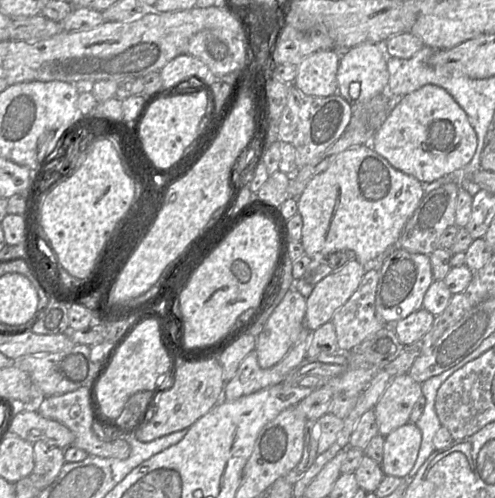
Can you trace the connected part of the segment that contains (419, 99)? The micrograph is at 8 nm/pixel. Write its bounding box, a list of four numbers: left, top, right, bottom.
[370,84,477,184]

